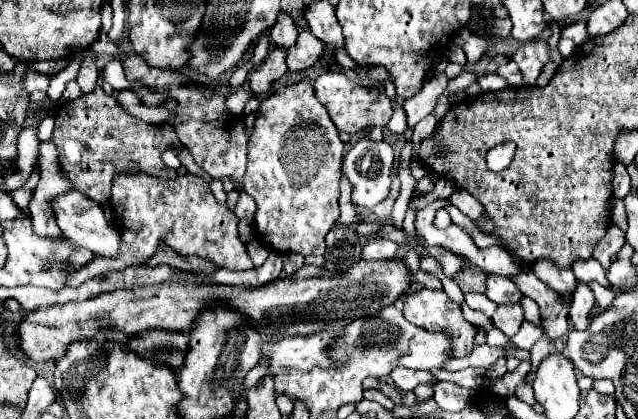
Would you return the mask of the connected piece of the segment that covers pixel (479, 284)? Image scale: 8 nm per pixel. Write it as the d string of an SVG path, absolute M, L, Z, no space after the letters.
M465 261L465 269L455 277L455 281L459 283L461 291L467 293L467 291L477 291L477 293L485 293L485 271L477 269L473 263L471 263L471 269Z

